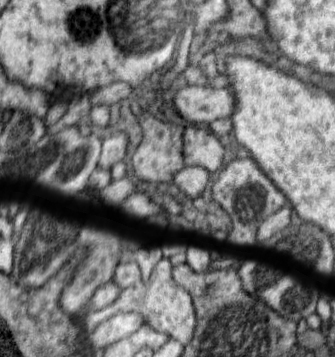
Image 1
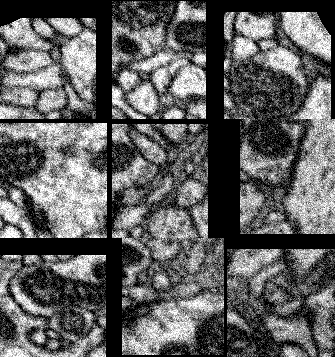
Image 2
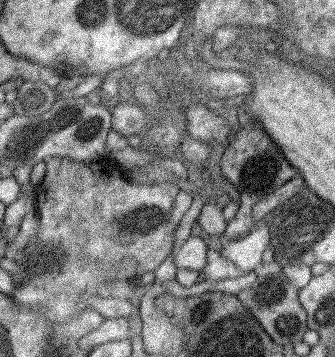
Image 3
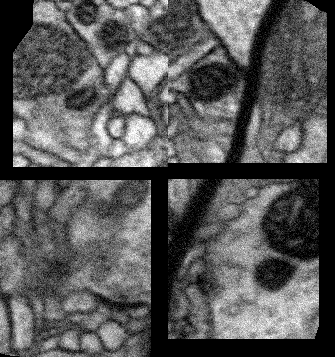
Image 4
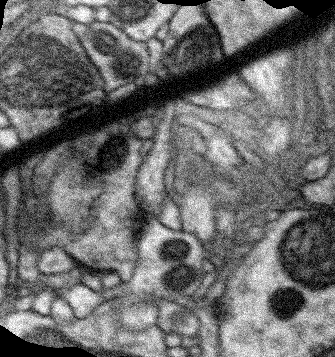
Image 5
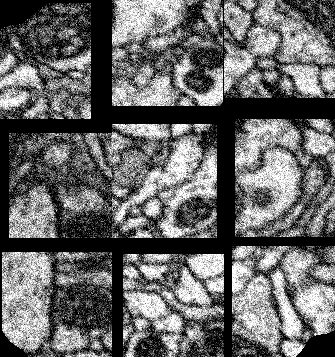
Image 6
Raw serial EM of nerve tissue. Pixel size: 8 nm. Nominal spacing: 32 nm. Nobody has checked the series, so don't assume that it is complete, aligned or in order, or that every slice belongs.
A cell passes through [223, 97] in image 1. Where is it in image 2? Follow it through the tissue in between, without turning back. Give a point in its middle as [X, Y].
[247, 259]

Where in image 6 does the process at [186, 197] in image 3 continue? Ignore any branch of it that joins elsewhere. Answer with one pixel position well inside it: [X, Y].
[153, 208]

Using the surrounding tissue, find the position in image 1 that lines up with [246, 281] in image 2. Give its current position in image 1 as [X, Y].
[191, 82]

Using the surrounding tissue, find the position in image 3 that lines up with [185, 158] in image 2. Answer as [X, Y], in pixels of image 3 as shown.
[207, 188]

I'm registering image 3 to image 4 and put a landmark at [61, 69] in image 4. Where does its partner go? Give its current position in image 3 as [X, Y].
[225, 335]

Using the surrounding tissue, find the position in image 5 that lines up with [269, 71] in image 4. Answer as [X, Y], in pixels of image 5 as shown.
[298, 90]

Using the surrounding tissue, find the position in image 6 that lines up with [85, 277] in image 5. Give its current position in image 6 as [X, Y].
[291, 93]

